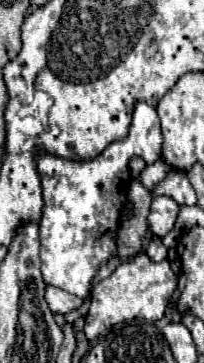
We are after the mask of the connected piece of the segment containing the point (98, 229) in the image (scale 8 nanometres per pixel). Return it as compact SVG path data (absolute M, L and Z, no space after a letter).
M138 102L132 112L132 124L130 132L124 140L116 140L106 146L102 154L98 154L92 160L72 160L72 158L60 158L48 152L38 150L36 152L36 168L42 180L42 246L40 246L40 260L42 260L42 276L48 286L66 290L68 294L74 294L78 298L86 298L92 288L92 280L96 272L108 264L112 256L118 254L118 230L122 222L122 208L126 206L126 196L130 190L130 168L128 162L132 156L144 158L146 164L152 164L160 160L160 142L162 142L162 130L160 130L160 118L156 114L156 108Z

